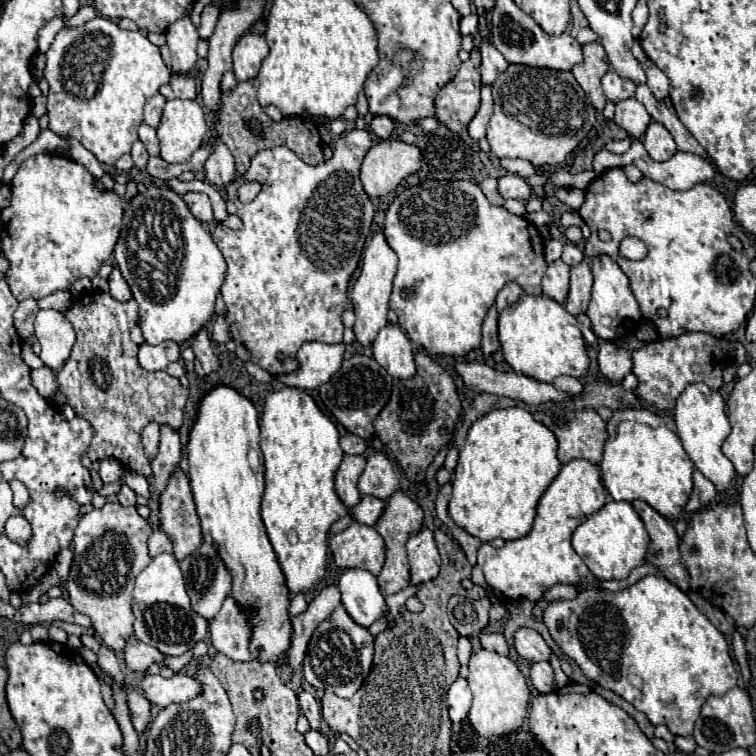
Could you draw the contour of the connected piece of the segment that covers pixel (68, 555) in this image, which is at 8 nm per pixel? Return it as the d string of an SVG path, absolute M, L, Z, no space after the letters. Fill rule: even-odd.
M70 548L63 549L56 557L53 568L58 572L61 583L67 580L72 561L73 552Z

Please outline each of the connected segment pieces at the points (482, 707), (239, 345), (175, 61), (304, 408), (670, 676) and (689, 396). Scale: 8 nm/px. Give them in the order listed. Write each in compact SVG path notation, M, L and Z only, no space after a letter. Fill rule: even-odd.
M478 650L470 658L470 674L468 674L468 684L474 694L474 702L470 708L470 722L474 730L484 736L502 736L518 730L526 718L526 708L530 702L530 686L526 682L526 676L520 672L518 664L510 660L508 656L502 656L498 652L488 652L488 650Z
M344 134L344 138L336 140L334 156L318 166L304 164L292 150L284 146L262 150L252 158L248 172L228 186L228 200L238 206L238 218L242 220L242 228L230 230L228 226L216 226L212 238L228 264L222 296L228 308L226 320L230 324L230 334L236 344L236 356L242 362L258 364L266 372L282 376L298 368L294 356L304 342L342 342L344 326L340 314L348 308L348 282L358 268L364 240L370 232L370 224L374 218L374 206L360 184L360 164L372 144L374 136ZM242 178L246 182L256 180L262 184L260 194L248 204L242 204L238 200L238 188L242 184ZM278 352L286 354L288 362L278 362Z
M190 16L180 18L166 30L168 48L172 52L172 72L186 74L196 66L196 44L198 44L198 30L192 24Z
M284 386L282 390L270 392L264 402L264 412L260 420L260 448L264 454L264 468L266 468L266 490L262 496L262 520L268 532L268 538L274 546L274 552L278 556L278 562L284 570L286 584L290 590L290 598L294 598L298 592L306 592L314 588L322 578L326 570L326 552L328 552L328 530L330 526L348 514L348 508L344 508L342 500L334 492L334 476L340 468L340 462L344 458L344 452L338 444L338 428L328 418L316 400L300 390Z
M660 574L644 576L620 592L590 588L582 590L574 600L550 602L544 610L544 624L554 642L580 666L586 678L622 696L638 712L644 712L654 726L664 724L676 736L690 736L702 704L710 696L724 696L736 686L738 676L722 632L710 624L680 588ZM558 622L562 622L562 630L558 630Z
M690 384L676 402L674 420L676 420L678 436L684 444L684 450L694 462L696 470L700 470L708 480L712 480L718 492L728 490L732 478L736 476L736 470L732 462L720 450L724 440L730 434L730 422L724 414L724 398L720 396L720 392L708 388L706 384Z

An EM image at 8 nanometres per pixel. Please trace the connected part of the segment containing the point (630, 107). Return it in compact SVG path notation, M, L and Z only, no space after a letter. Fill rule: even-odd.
M622 100L616 104L616 116L614 122L626 130L632 138L642 138L648 124L652 122L652 116L646 112L646 108L636 100Z

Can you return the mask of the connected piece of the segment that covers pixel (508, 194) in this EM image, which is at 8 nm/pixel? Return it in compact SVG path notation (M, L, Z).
M506 174L498 180L498 190L504 198L516 198L516 200L530 200L532 198L532 188L522 176L516 174Z

